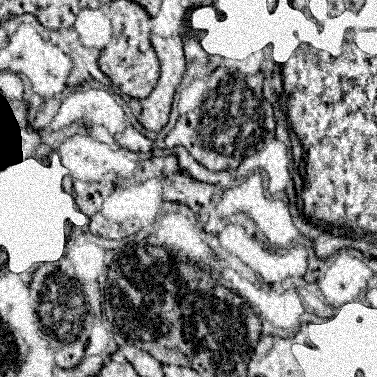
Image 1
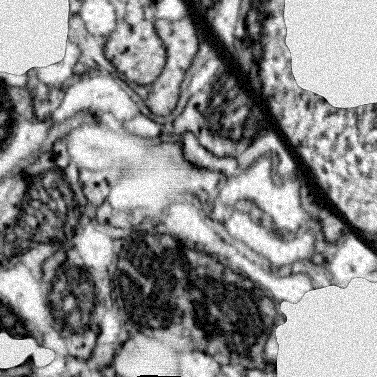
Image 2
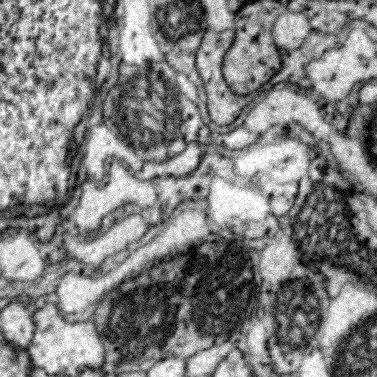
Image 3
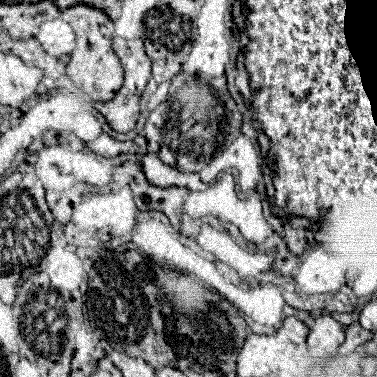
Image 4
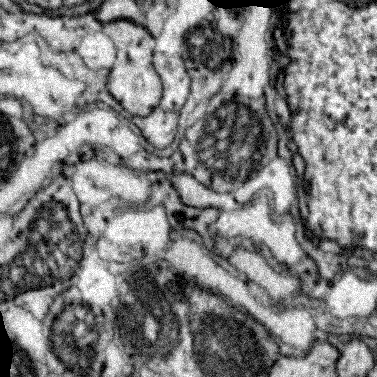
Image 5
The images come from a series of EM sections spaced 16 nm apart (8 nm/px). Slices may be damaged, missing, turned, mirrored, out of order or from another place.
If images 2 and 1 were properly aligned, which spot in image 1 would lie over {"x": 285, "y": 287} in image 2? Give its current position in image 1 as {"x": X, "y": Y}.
{"x": 274, "y": 305}

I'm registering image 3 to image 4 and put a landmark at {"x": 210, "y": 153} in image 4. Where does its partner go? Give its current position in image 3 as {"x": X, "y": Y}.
{"x": 133, "y": 143}

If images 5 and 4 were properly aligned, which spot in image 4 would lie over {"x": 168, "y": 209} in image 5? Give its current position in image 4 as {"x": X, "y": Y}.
{"x": 134, "y": 193}

